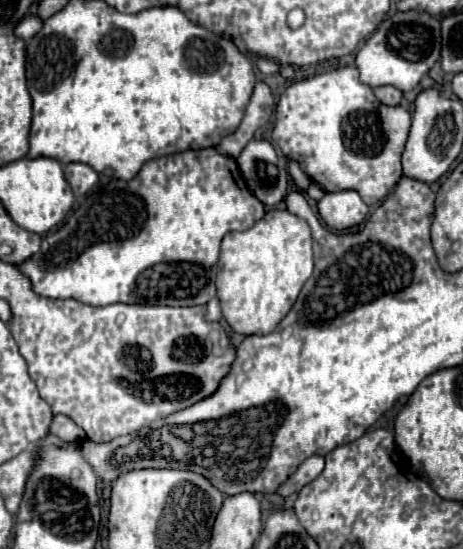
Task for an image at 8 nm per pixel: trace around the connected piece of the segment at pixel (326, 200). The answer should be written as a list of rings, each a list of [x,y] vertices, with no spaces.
[[[337,191],[325,193],[317,203],[317,211],[327,227],[343,231],[359,225],[367,217],[369,207],[361,201],[357,191]]]

